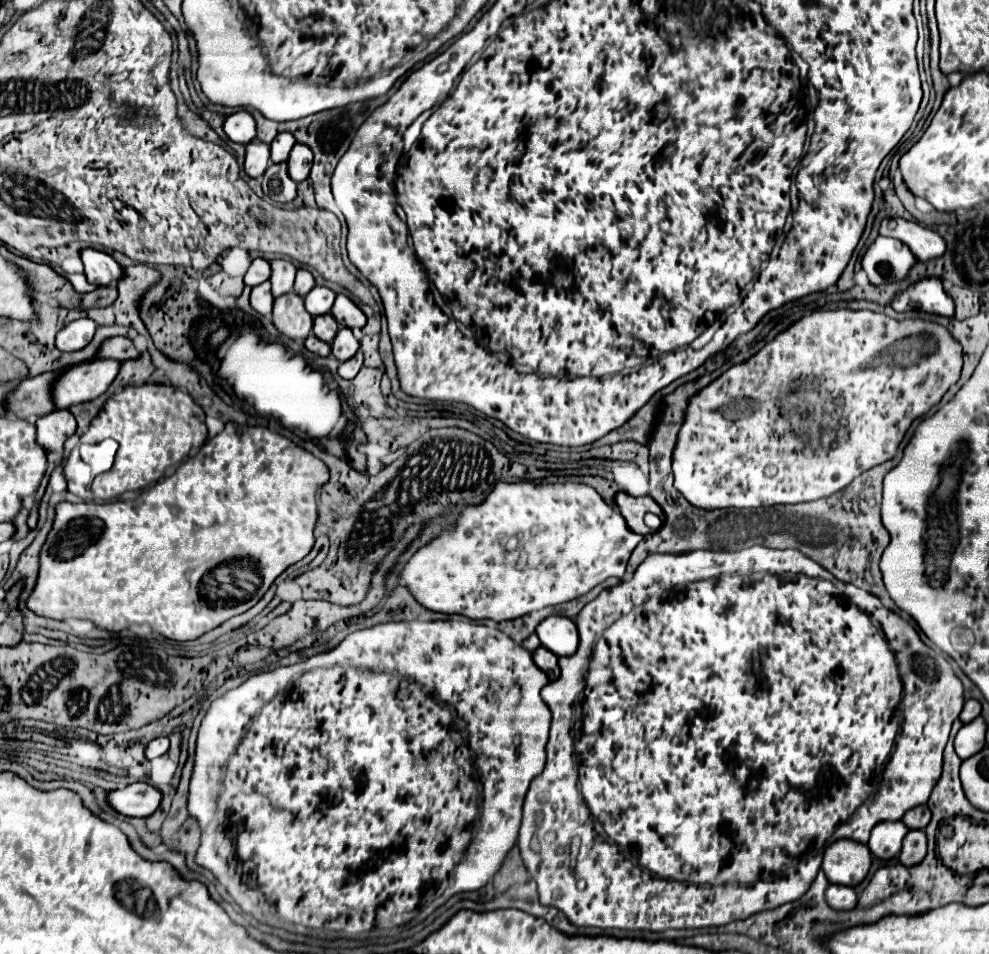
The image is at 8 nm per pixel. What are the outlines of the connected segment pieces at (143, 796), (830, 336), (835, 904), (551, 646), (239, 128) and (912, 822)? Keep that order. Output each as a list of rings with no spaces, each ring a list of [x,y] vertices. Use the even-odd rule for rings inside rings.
[[[134,782],[122,790],[108,792],[108,804],[118,814],[124,814],[124,816],[146,818],[160,806],[160,800],[162,800],[162,794],[146,782]]]
[[[840,308],[840,310],[815,310],[802,316],[800,320],[792,322],[786,330],[782,330],[774,340],[770,340],[760,352],[756,352],[754,356],[750,356],[748,360],[728,368],[722,376],[718,376],[716,380],[712,380],[708,386],[702,388],[702,392],[696,392],[694,398],[688,400],[686,412],[684,412],[684,422],[682,428],[678,432],[678,440],[674,446],[674,454],[672,454],[672,470],[674,470],[674,488],[696,508],[702,510],[720,510],[720,508],[760,508],[760,506],[776,506],[776,504],[800,504],[800,502],[812,502],[818,498],[826,498],[834,492],[840,492],[842,488],[846,488],[856,476],[860,476],[862,472],[888,462],[896,456],[896,448],[898,444],[904,440],[906,430],[910,428],[910,424],[920,418],[922,414],[926,414],[932,406],[936,406],[942,396],[946,394],[946,390],[958,382],[962,372],[962,346],[958,344],[958,340],[954,340],[954,336],[950,334],[948,328],[930,322],[930,320],[922,320],[922,318],[906,318],[906,320],[894,320],[888,318],[886,314],[880,312],[870,312],[870,310],[850,310],[850,308]],[[798,388],[798,401],[805,401],[806,407],[813,409],[816,404],[820,404],[825,409],[824,416],[820,416],[821,430],[818,448],[815,453],[810,452],[808,448],[804,448],[802,438],[798,438],[794,432],[800,430],[800,416],[794,414],[790,418],[780,414],[780,404],[788,402],[788,396],[792,394],[792,390]],[[832,426],[838,427],[838,440],[832,438],[826,431],[830,431]]]
[[[830,884],[826,890],[826,900],[834,910],[850,910],[858,904],[858,896],[852,888],[848,886],[836,886]]]
[[[548,616],[536,628],[536,636],[542,646],[554,652],[556,656],[572,656],[578,648],[578,630],[570,618]]]
[[[238,110],[224,120],[224,132],[232,142],[250,144],[256,138],[256,122],[250,112]]]
[[[916,806],[912,810],[908,810],[902,818],[902,822],[910,828],[910,830],[922,830],[926,828],[926,824],[930,822],[930,810],[928,806]]]

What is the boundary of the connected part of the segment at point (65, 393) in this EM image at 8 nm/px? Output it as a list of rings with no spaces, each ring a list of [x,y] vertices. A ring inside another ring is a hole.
[[[94,360],[78,366],[68,366],[56,376],[54,404],[56,408],[70,408],[86,400],[94,400],[108,390],[118,374],[118,360]]]

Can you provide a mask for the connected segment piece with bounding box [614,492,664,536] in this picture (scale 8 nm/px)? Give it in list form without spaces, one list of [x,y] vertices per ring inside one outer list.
[[[618,492],[616,494],[616,506],[620,508],[620,514],[624,516],[626,524],[632,528],[632,532],[636,534],[650,534],[652,530],[644,524],[644,514],[646,512],[654,512],[658,518],[664,518],[664,512],[662,508],[650,498],[650,496],[640,496],[640,498],[634,498],[626,492]]]

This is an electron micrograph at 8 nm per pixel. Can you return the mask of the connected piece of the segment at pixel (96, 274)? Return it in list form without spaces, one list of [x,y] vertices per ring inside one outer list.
[[[86,248],[80,252],[82,264],[84,264],[84,276],[90,284],[96,286],[104,286],[110,280],[118,280],[122,278],[122,268],[116,264],[116,260],[100,250],[94,248]]]

